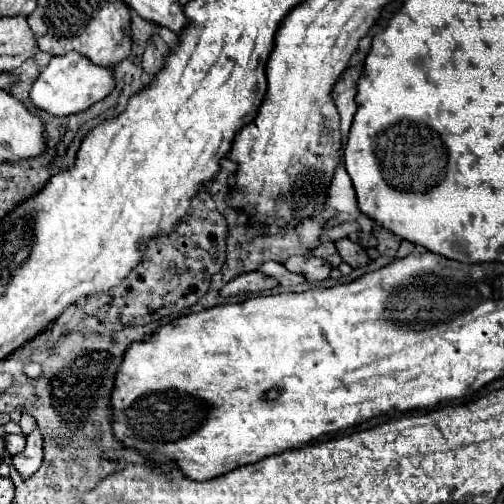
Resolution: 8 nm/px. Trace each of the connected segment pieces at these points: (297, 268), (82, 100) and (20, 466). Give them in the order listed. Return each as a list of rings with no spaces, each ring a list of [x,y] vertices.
[[[291,256],[285,262],[285,268],[289,272],[303,274],[309,282],[325,280],[329,278],[329,272],[331,272],[331,266],[327,262],[323,262],[321,258],[313,258],[313,256]]]
[[[65,54],[65,56],[53,56],[45,70],[37,76],[37,80],[31,86],[29,100],[35,108],[49,112],[51,116],[69,116],[77,114],[81,110],[87,110],[95,102],[103,100],[115,86],[111,68],[95,66],[91,60],[83,58],[81,54]]]
[[[37,428],[27,436],[25,450],[13,456],[13,464],[23,478],[29,478],[39,470],[41,462],[43,462],[43,436],[41,436],[41,430]]]

